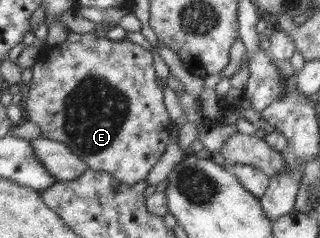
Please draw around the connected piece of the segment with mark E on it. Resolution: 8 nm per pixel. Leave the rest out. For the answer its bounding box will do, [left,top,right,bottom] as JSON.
[25,31,173,186]

